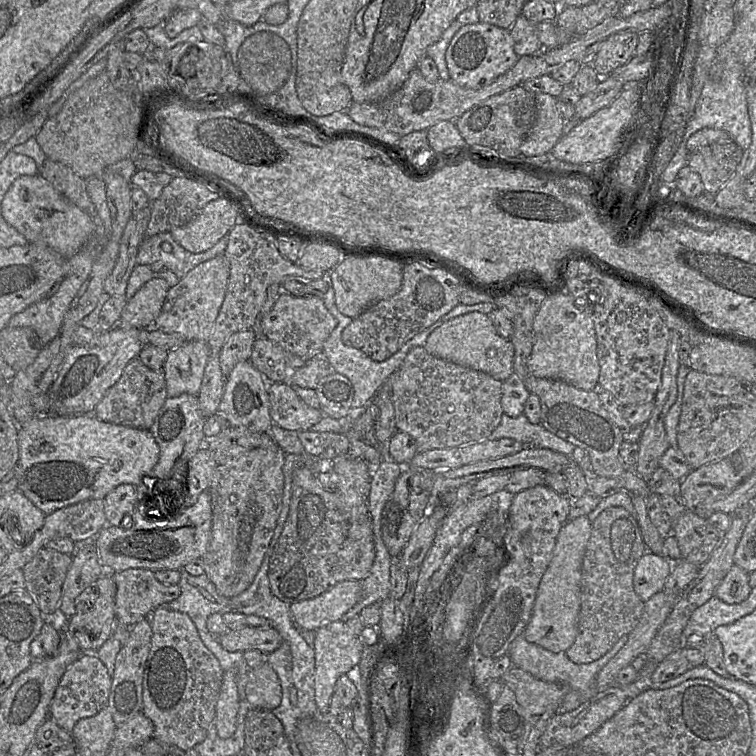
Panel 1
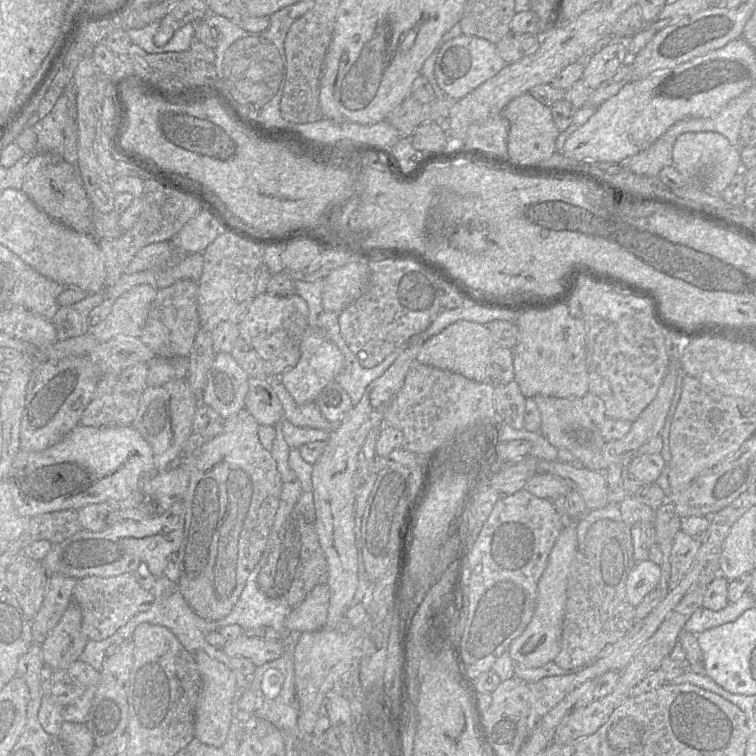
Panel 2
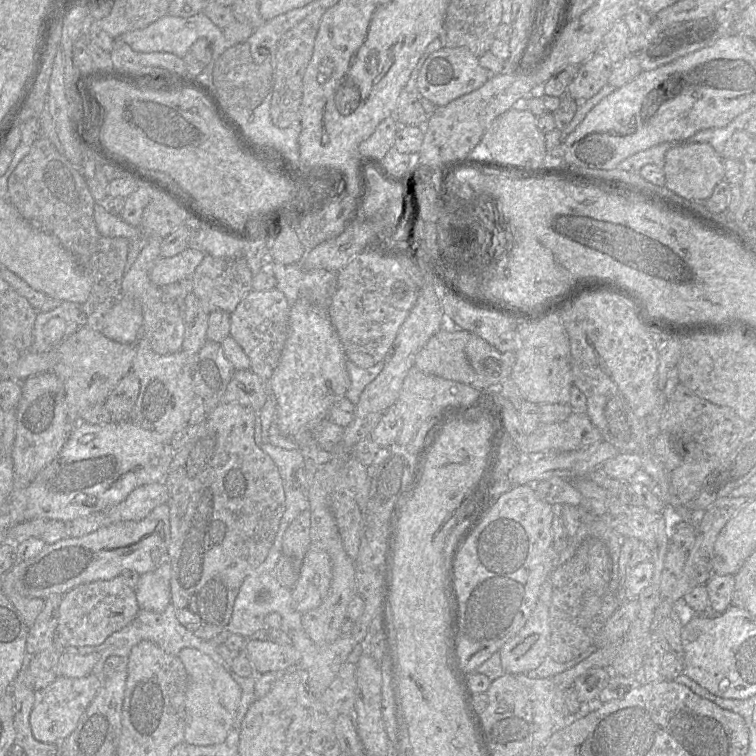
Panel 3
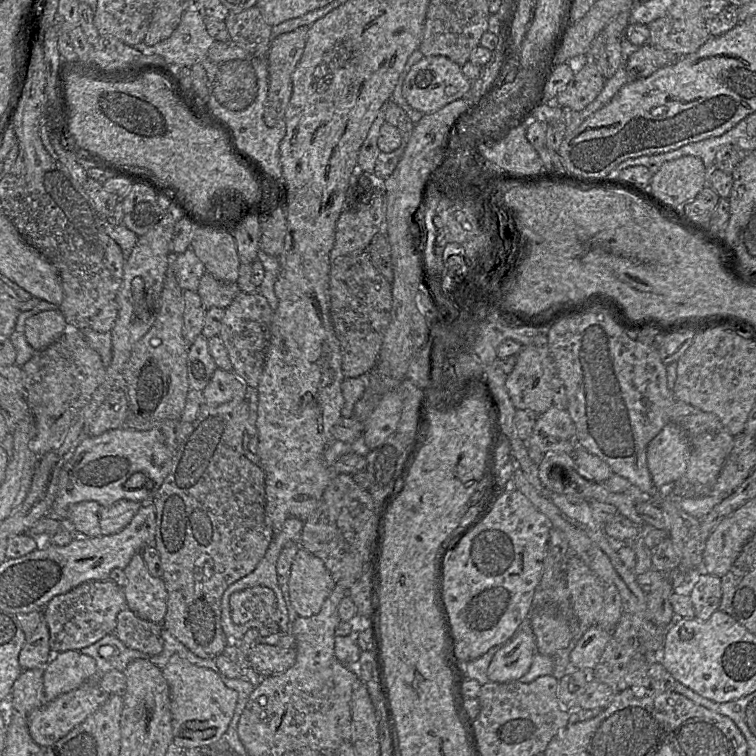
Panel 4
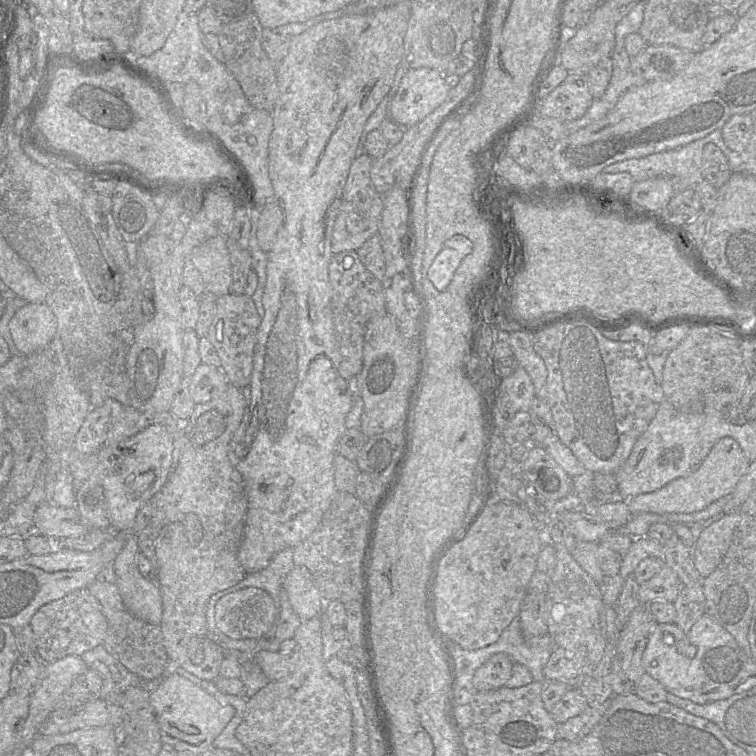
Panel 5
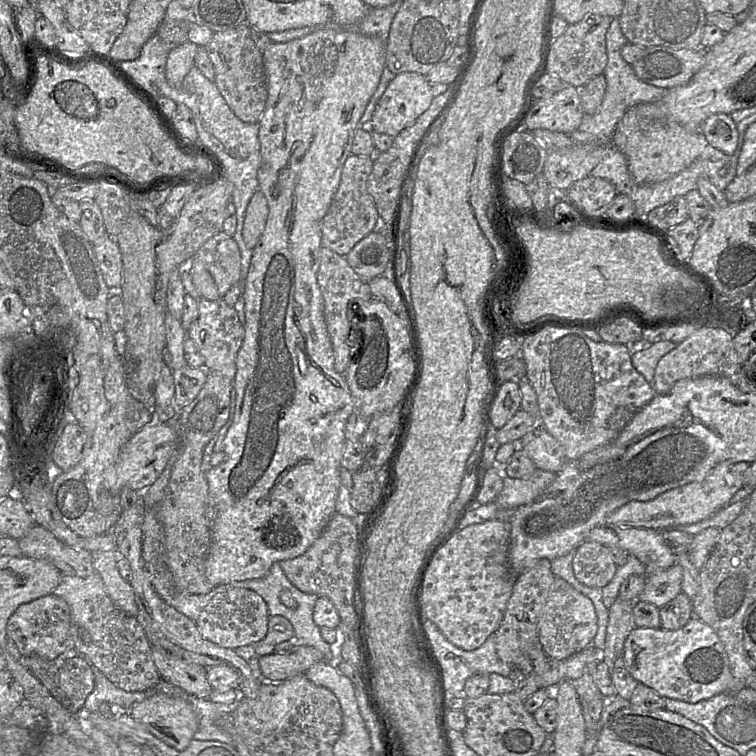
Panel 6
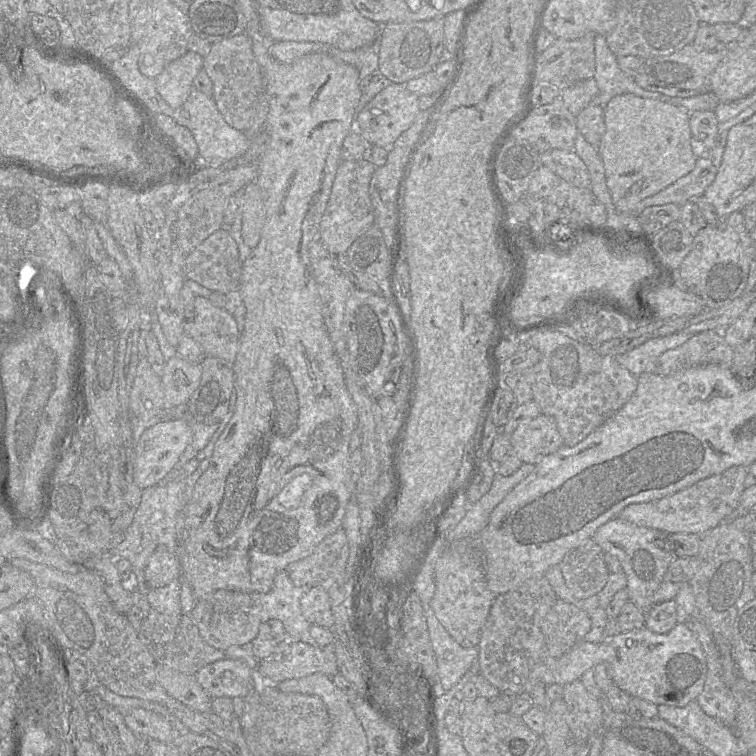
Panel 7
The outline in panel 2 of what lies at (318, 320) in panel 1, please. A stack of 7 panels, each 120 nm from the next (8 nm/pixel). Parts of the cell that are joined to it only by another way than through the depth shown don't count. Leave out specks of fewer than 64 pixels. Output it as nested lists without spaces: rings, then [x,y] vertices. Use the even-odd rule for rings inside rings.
[[[261,293],[255,297],[243,320],[238,323],[240,337],[264,360],[268,376],[280,377],[299,361],[300,341],[309,326],[308,318],[308,305],[298,294],[278,296]]]

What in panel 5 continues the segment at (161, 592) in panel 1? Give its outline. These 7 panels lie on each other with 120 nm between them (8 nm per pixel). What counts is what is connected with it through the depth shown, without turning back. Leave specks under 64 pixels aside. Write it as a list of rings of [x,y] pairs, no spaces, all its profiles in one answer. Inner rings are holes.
[[[86,588],[42,606],[31,618],[36,655],[46,663],[53,663],[68,655],[81,656],[102,644],[107,633],[107,620],[96,598]]]

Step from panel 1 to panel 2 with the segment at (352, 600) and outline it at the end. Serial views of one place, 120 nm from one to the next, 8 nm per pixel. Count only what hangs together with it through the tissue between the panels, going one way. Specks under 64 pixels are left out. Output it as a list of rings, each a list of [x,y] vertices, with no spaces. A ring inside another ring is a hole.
[[[316,586],[299,605],[292,607],[284,620],[291,633],[302,634],[325,627],[329,607],[329,586]]]

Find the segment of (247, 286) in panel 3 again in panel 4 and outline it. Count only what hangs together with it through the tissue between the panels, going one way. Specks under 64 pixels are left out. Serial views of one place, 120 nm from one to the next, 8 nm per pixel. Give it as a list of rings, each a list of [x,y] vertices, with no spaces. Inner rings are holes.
[[[206,272],[200,280],[197,292],[208,310],[212,307],[227,308],[241,291],[236,282],[220,281]]]

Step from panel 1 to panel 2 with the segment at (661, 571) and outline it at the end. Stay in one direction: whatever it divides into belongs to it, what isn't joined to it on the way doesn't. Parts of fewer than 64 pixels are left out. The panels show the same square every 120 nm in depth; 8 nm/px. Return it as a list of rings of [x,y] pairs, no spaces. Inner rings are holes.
[[[650,560],[637,562],[626,580],[629,603],[634,607],[639,605],[644,597],[657,587],[660,578],[661,566]]]

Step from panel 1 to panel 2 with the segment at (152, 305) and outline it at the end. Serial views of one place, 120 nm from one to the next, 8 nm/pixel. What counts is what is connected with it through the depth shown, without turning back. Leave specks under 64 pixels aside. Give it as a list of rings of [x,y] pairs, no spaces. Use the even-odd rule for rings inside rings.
[[[149,284],[132,288],[116,300],[112,313],[103,323],[91,326],[89,334],[103,342],[117,335],[140,336],[159,289]]]

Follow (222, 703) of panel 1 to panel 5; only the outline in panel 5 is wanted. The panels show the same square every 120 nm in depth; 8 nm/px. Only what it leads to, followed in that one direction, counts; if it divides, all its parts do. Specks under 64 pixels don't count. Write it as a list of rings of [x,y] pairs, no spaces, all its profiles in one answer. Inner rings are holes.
[[[172,674],[151,692],[150,705],[158,721],[163,743],[178,751],[203,753],[235,715],[231,705],[221,705],[211,694],[192,680]]]

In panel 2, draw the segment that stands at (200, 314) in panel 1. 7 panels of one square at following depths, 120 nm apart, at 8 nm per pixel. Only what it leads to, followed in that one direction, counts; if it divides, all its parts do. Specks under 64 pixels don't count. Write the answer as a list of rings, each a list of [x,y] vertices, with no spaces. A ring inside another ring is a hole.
[[[180,280],[158,290],[140,338],[157,354],[165,358],[189,357],[201,327],[198,312],[199,282]]]

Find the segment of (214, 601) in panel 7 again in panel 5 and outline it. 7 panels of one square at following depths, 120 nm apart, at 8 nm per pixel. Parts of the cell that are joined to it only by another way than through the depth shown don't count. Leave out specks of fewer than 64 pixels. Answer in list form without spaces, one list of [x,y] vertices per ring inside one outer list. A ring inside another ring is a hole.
[[[248,587],[223,596],[215,606],[219,631],[233,640],[261,638],[277,619],[277,608],[268,592]]]

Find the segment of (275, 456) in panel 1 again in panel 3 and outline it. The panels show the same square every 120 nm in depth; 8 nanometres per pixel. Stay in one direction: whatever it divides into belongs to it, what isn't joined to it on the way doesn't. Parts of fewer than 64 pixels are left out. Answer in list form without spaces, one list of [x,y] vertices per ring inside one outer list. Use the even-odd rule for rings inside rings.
[[[221,402],[218,407],[208,413],[206,420],[199,424],[196,434],[180,450],[174,453],[173,461],[163,481],[169,493],[166,504],[169,507],[170,527],[166,546],[167,555],[171,560],[170,602],[174,607],[178,621],[195,636],[203,640],[213,639],[229,623],[239,589],[244,579],[266,559],[285,510],[286,497],[283,480],[271,457],[255,442],[255,422],[256,412],[254,410],[237,403]]]

